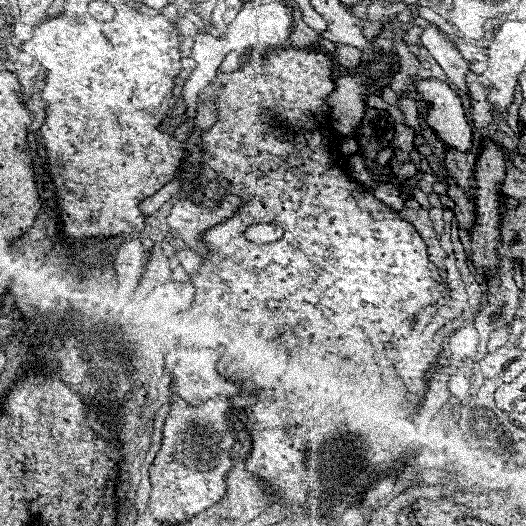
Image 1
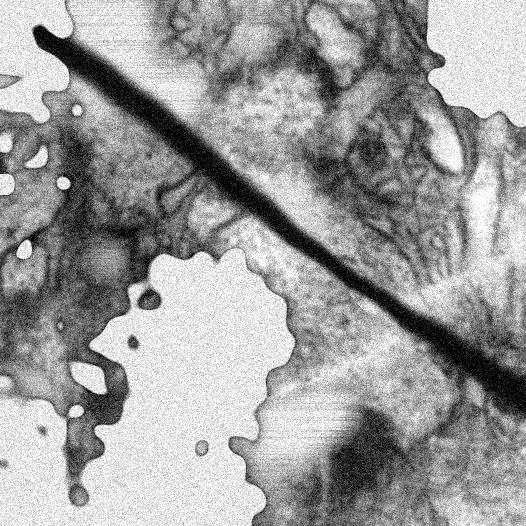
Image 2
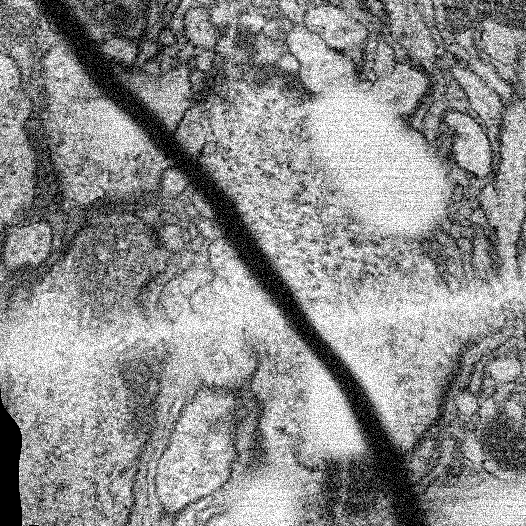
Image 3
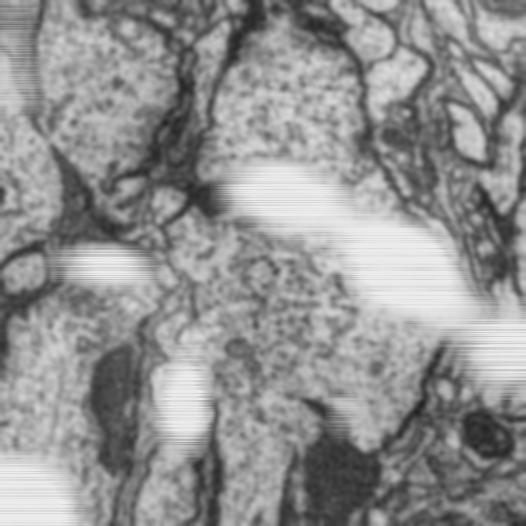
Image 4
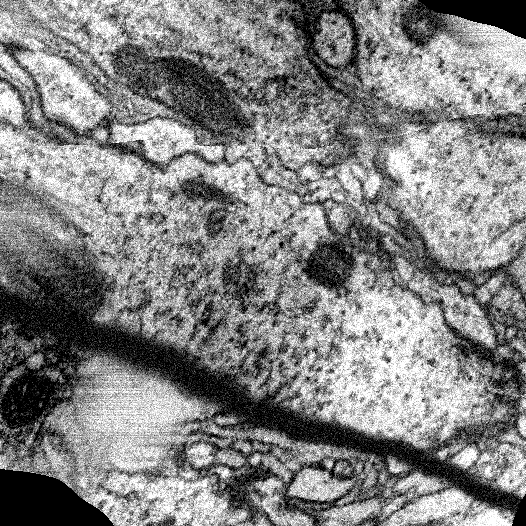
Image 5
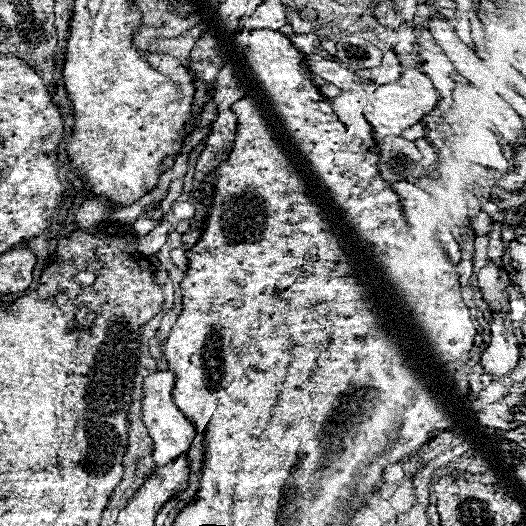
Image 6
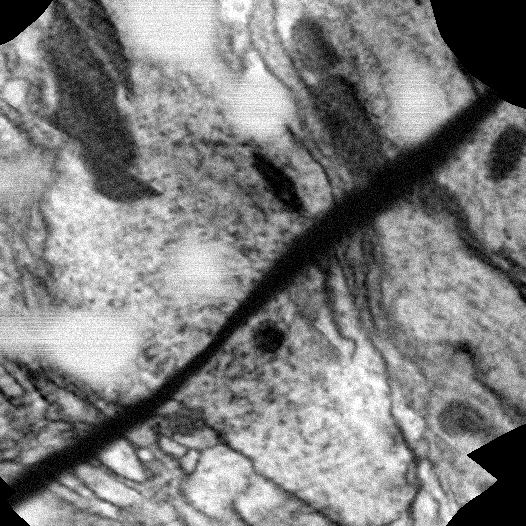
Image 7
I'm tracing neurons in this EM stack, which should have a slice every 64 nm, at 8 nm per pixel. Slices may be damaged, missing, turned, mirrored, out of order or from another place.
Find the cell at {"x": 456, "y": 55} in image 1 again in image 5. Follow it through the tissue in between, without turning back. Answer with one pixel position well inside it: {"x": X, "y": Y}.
{"x": 336, "y": 518}

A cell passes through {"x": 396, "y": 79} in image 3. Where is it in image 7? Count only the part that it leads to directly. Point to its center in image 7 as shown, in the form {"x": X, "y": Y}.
{"x": 221, "y": 472}

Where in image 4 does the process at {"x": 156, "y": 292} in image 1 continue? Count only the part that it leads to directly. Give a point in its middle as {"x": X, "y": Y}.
{"x": 166, "y": 334}

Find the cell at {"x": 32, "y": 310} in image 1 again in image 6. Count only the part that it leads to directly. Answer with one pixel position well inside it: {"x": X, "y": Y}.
{"x": 11, "y": 273}

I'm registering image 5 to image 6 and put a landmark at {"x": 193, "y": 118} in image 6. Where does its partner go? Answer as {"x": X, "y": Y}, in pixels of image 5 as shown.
{"x": 444, "y": 256}

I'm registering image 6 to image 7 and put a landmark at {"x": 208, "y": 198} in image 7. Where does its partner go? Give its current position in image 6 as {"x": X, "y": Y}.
{"x": 310, "y": 323}

